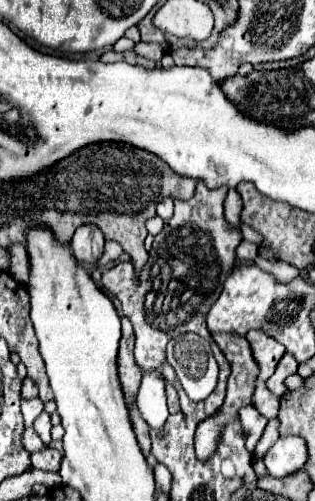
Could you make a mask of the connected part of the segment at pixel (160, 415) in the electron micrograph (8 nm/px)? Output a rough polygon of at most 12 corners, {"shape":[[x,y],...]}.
{"shape":[[144,375],[136,405],[152,429],[168,419],[164,379]]}

